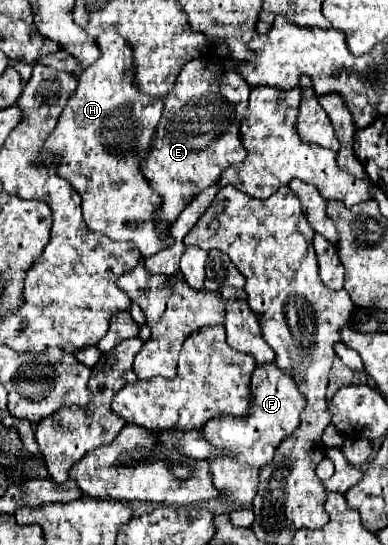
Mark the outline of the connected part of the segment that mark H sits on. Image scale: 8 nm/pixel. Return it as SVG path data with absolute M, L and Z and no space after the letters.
M103 31L97 37L97 47L101 51L101 57L91 67L81 71L77 89L67 101L67 107L63 109L55 131L43 143L39 159L43 159L43 165L53 165L59 177L73 183L75 191L81 195L83 219L91 231L107 235L113 241L131 241L137 245L143 257L149 257L173 243L171 239L159 239L155 233L153 211L159 207L159 195L149 189L147 179L139 171L139 165L143 157L147 157L147 151L151 147L155 127L161 119L163 101L151 101L145 95L139 95L139 91L135 91L131 45L123 41L117 31Z

